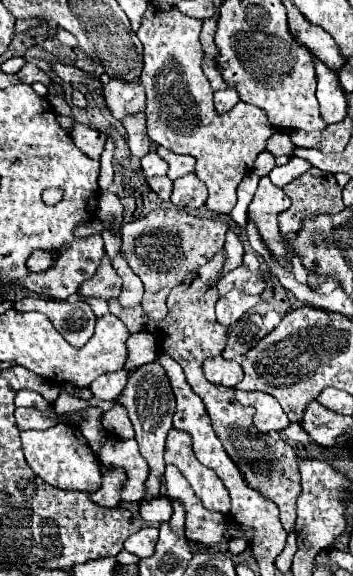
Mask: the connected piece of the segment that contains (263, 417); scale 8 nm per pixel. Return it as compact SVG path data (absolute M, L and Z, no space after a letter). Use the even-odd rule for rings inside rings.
M236 391L236 399L242 405L252 405L254 407L254 425L260 431L282 431L284 427L290 425L290 419L286 417L284 409L280 407L280 403L266 393L260 391Z

